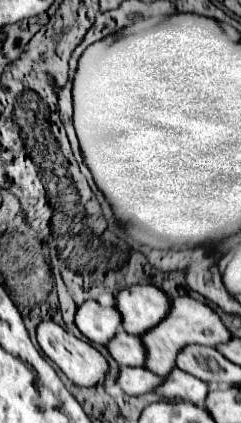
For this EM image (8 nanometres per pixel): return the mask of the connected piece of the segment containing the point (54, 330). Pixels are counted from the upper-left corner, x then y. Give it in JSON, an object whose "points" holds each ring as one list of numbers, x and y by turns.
{"points":[[41,322,37,326,37,342,43,350,43,354,55,362,61,372,75,384,75,386,81,386,81,388,95,388,99,384,103,384,105,376,109,374,109,362,107,358,87,340,81,340,77,338,75,334,71,334,69,330,61,328,59,324,55,322]]}

